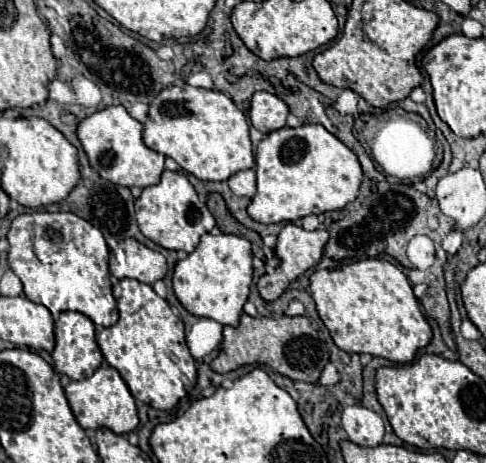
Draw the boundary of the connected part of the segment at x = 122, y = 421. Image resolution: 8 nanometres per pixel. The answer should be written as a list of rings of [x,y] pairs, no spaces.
[[[100,366],[90,378],[84,380],[72,380],[66,388],[66,398],[72,406],[72,412],[78,420],[78,424],[86,428],[108,428],[116,434],[128,434],[138,426],[138,414],[136,414],[136,402],[118,374],[116,368],[112,366]]]

